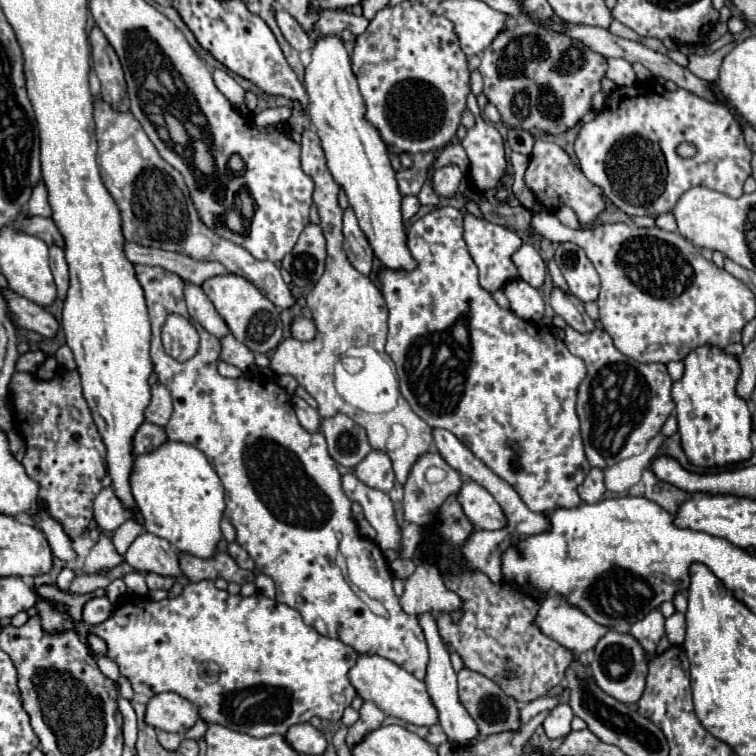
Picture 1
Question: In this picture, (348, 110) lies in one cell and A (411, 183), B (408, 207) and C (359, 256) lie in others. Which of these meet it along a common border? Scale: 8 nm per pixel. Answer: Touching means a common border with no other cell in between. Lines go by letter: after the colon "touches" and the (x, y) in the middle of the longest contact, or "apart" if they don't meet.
A: touches (397, 185)
B: touches (401, 210)
C: touches (363, 230)

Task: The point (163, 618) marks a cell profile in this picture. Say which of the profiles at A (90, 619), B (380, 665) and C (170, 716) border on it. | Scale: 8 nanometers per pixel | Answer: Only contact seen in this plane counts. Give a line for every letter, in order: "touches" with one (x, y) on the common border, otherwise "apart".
A: touches (104, 619)
B: touches (348, 677)
C: touches (180, 696)

